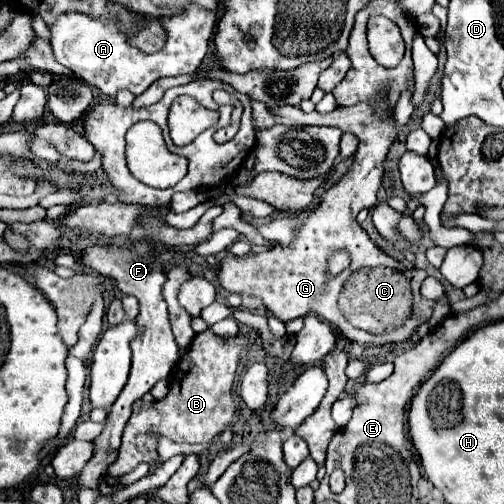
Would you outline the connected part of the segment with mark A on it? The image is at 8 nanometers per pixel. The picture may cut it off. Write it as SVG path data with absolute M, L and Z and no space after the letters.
M193 4L187 6L183 14L159 20L169 38L165 48L155 54L145 54L129 46L125 32L115 24L115 20L95 20L79 12L69 12L57 18L51 26L51 46L63 66L71 68L79 78L83 78L89 86L99 88L105 96L115 96L119 90L129 90L139 96L163 76L195 74L207 54L209 40L217 24L215 12L207 12Z

